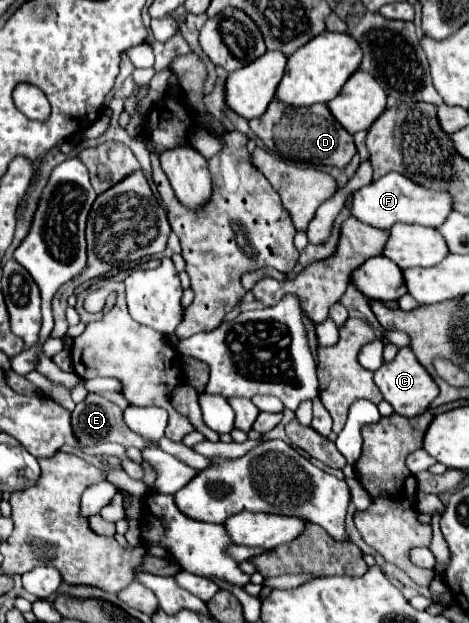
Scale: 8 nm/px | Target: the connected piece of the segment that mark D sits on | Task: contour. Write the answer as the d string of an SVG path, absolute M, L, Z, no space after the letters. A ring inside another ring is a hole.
M273 100L261 118L249 120L249 126L265 142L265 146L283 160L345 168L357 152L353 136L335 122L325 104L315 104L309 108L289 108Z

